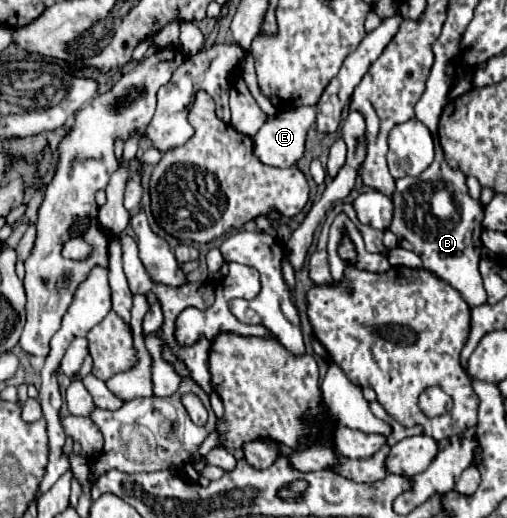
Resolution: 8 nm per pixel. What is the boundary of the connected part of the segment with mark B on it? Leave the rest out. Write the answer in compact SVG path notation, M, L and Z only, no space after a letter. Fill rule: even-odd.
M435 143L435 161L417 177L403 177L397 181L393 193L395 213L391 231L399 239L399 247L417 253L423 261L423 269L431 271L445 283L449 283L455 291L461 293L469 307L483 305L487 301L483 281L479 275L479 259L481 259L481 241L479 235L483 231L483 207L479 201L473 201L465 187L465 175L461 171L451 169L445 163L443 149ZM445 191L453 203L455 217L437 217L433 215L433 195Z

